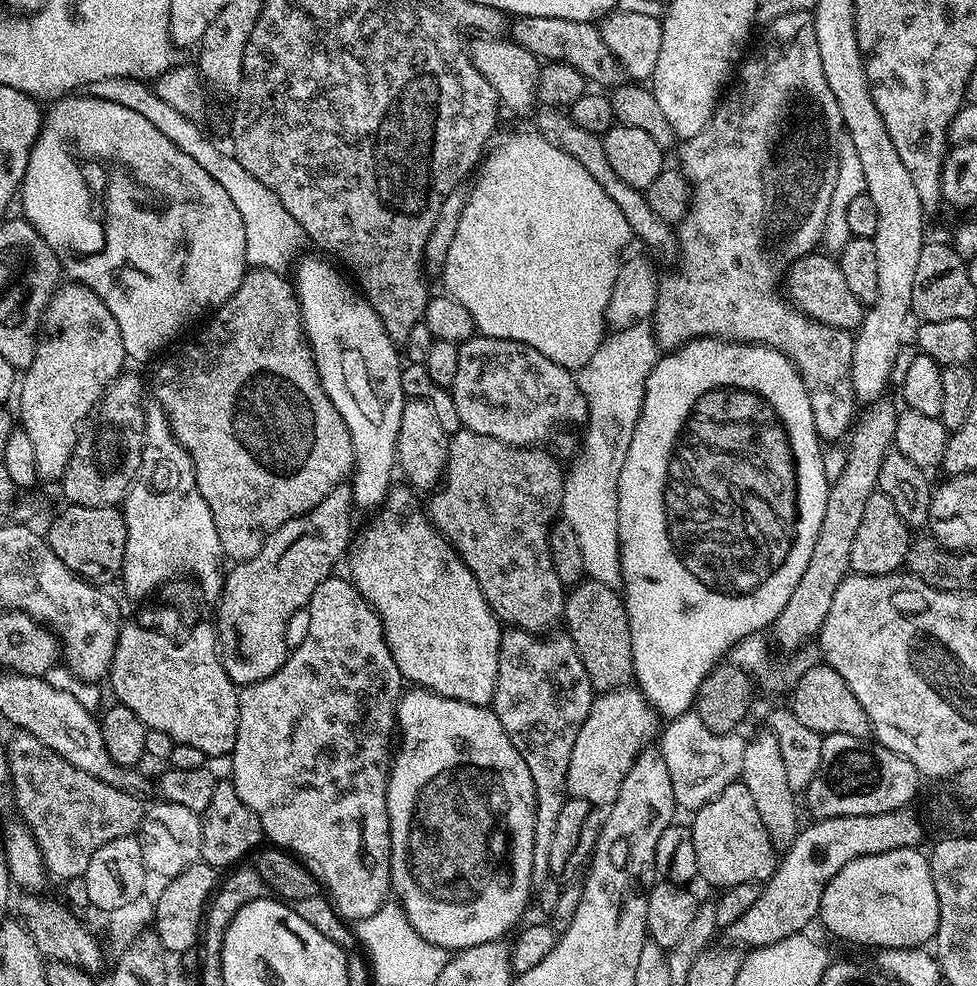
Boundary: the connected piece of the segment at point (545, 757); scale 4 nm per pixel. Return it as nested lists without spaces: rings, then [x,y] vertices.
[[[512,626],[501,635],[498,682],[490,707],[496,713],[498,722],[502,722],[502,730],[506,730],[510,742],[514,742],[518,754],[522,754],[526,766],[530,766],[530,778],[534,778],[536,817],[534,818],[532,882],[536,886],[539,886],[543,880],[549,879],[550,876],[548,870],[550,838],[554,834],[554,826],[558,826],[558,814],[562,814],[562,806],[570,798],[568,795],[570,754],[574,750],[578,730],[582,730],[582,722],[586,722],[590,714],[593,699],[594,689],[586,674],[586,666],[582,666],[582,658],[578,658],[578,650],[574,642],[563,631],[537,634],[523,632],[521,628]]]

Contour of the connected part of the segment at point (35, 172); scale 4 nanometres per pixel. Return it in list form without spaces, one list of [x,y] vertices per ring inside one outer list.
[[[69,94],[60,97],[59,100],[51,101],[47,105],[42,116],[40,133],[30,150],[30,158],[26,166],[24,181],[18,189],[18,205],[22,211],[23,219],[33,224],[42,234],[42,238],[53,248],[62,261],[62,268],[68,272],[73,281],[84,284],[102,302],[106,302],[106,310],[114,314],[114,322],[118,322],[118,330],[122,334],[122,346],[124,355],[129,361],[148,360],[155,352],[163,353],[168,343],[187,326],[191,320],[196,320],[200,315],[211,313],[217,308],[221,308],[228,299],[242,286],[242,278],[249,267],[246,258],[246,230],[242,226],[242,214],[238,214],[238,209],[234,202],[230,202],[230,197],[226,195],[226,190],[190,158],[190,154],[182,154],[158,126],[153,126],[149,120],[142,118],[142,114],[137,114],[135,110],[130,110],[127,106],[118,106],[118,102],[106,102],[106,98],[94,98],[87,94]]]

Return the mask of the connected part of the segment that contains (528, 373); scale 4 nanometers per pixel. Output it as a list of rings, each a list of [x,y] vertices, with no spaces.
[[[479,334],[467,340],[458,350],[458,374],[451,389],[458,418],[467,431],[494,438],[514,448],[547,445],[547,440],[556,440],[550,445],[557,457],[572,458],[582,444],[582,429],[588,423],[588,403],[576,384],[576,376],[558,362],[550,362],[546,354],[538,354],[530,346],[513,340],[490,338]]]

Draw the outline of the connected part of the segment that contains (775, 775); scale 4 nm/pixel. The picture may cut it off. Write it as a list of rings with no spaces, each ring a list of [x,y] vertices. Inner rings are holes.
[[[761,731],[761,736],[749,739],[746,743],[746,758],[742,758],[742,774],[740,780],[750,790],[750,798],[754,798],[754,806],[758,806],[758,818],[762,818],[762,826],[770,834],[770,842],[778,850],[783,850],[794,842],[798,831],[796,824],[797,793],[793,792],[786,778],[786,765],[782,762],[782,749],[778,746],[778,738],[770,731]]]

